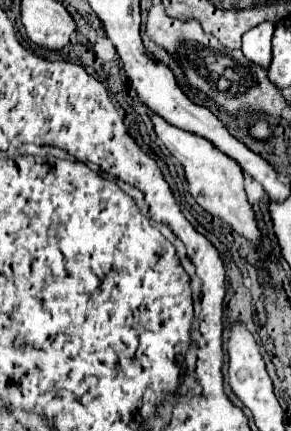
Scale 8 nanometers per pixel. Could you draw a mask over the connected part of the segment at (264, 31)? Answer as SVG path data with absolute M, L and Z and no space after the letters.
M263 22L243 34L243 48L241 50L247 60L251 60L263 68L269 68L273 30L275 30L275 26L271 26L271 22Z

